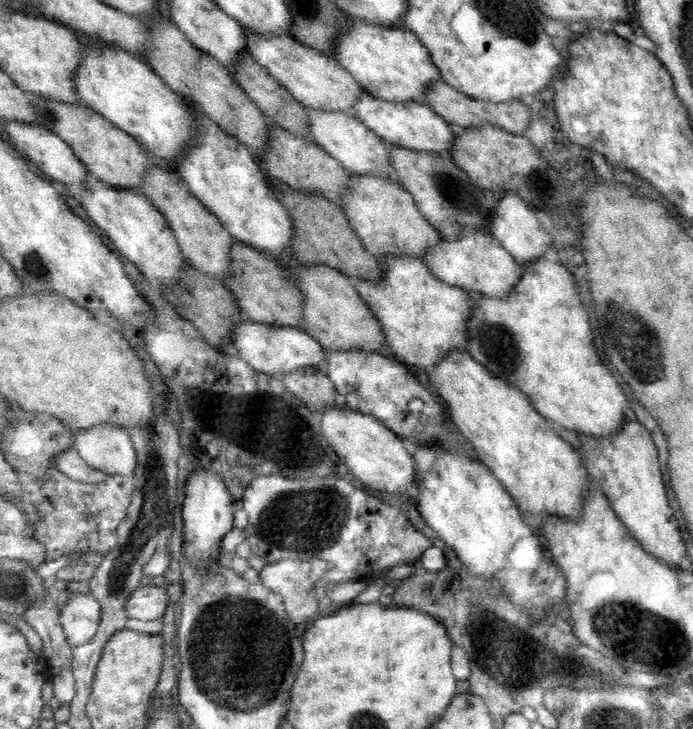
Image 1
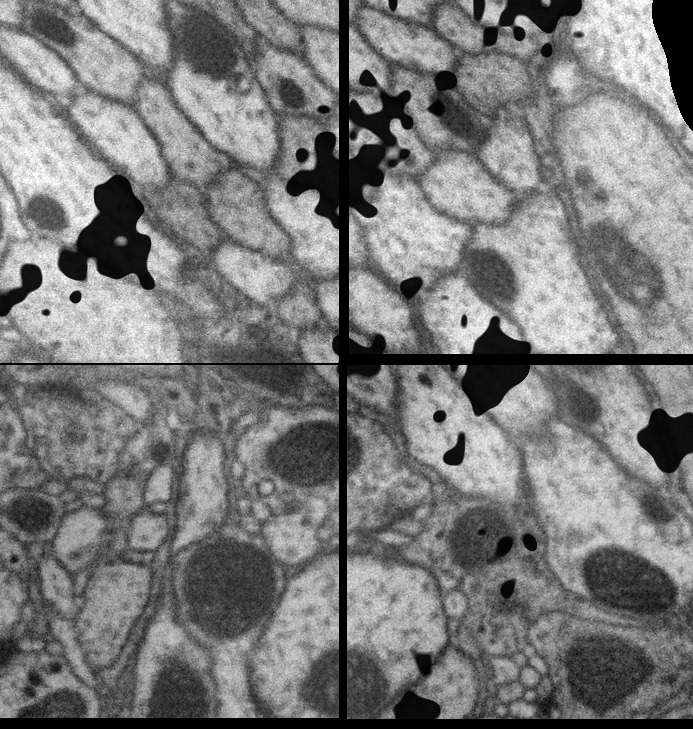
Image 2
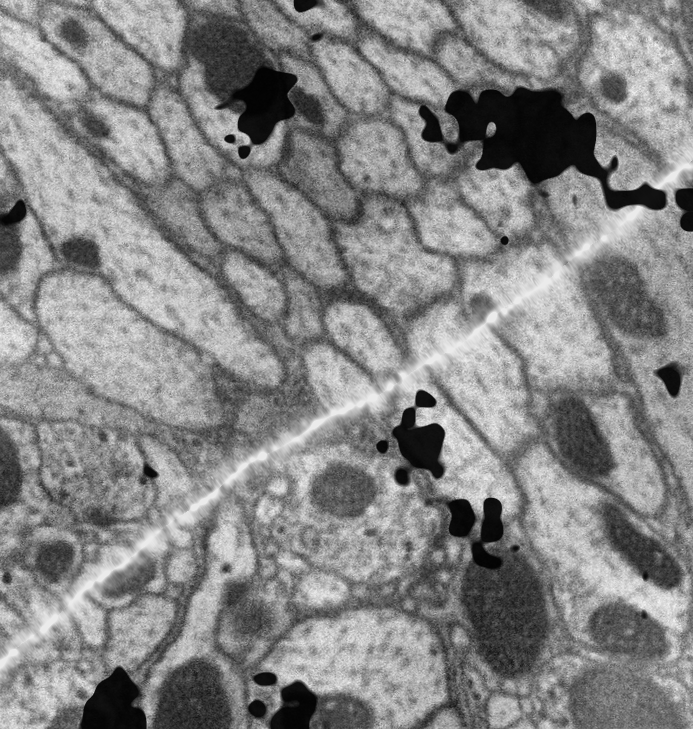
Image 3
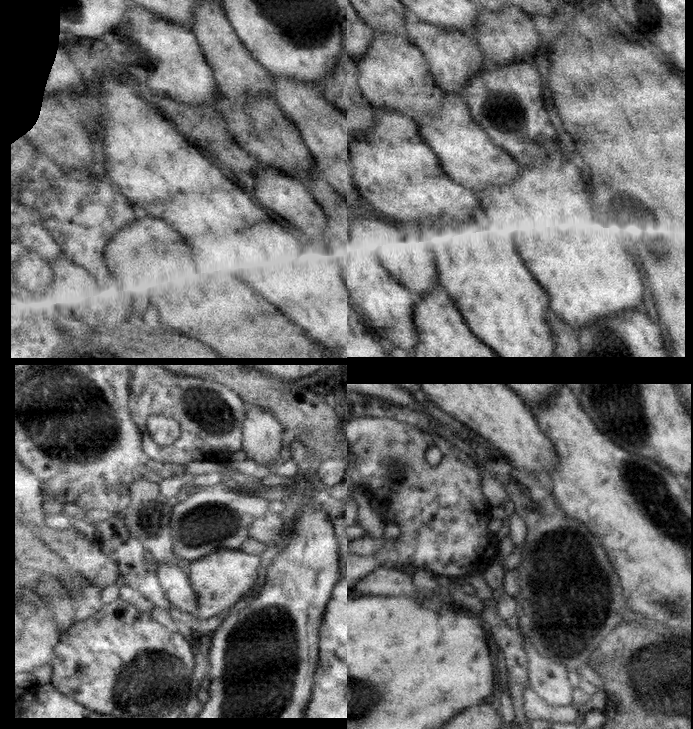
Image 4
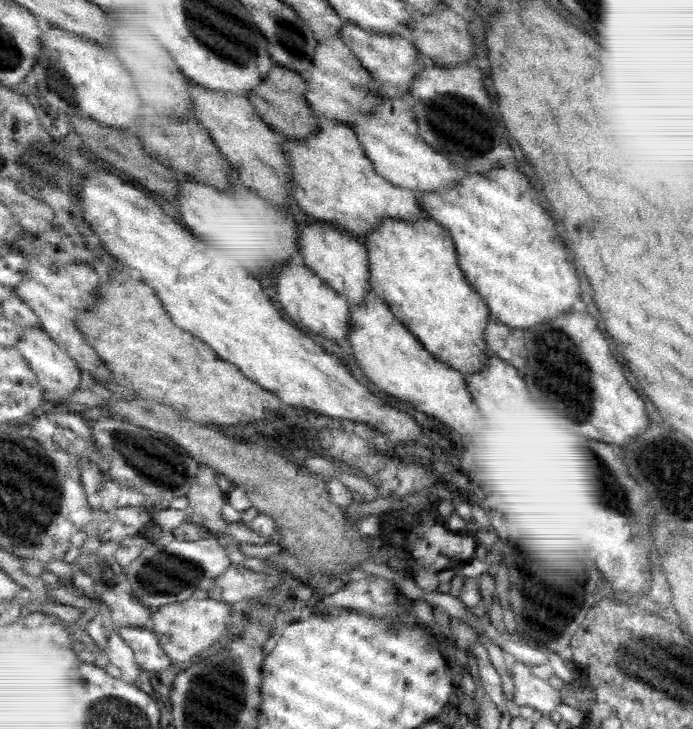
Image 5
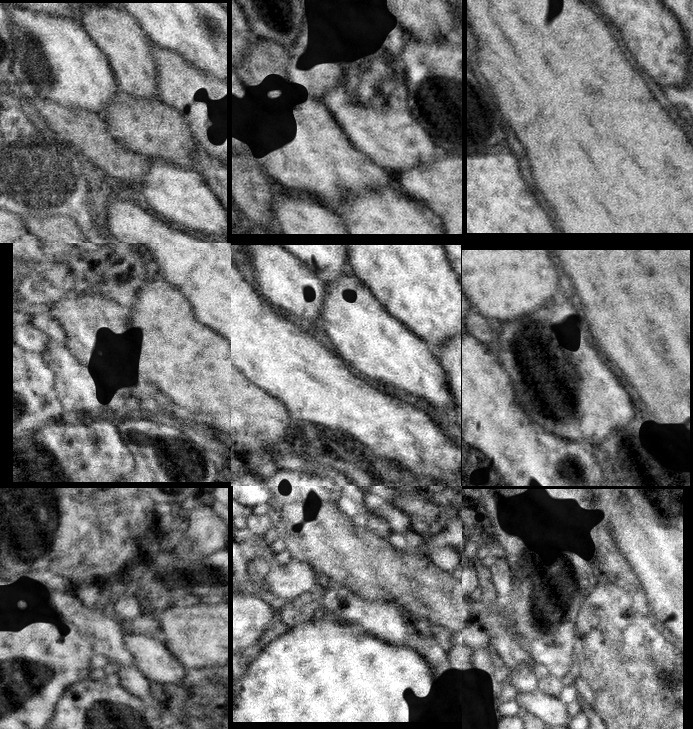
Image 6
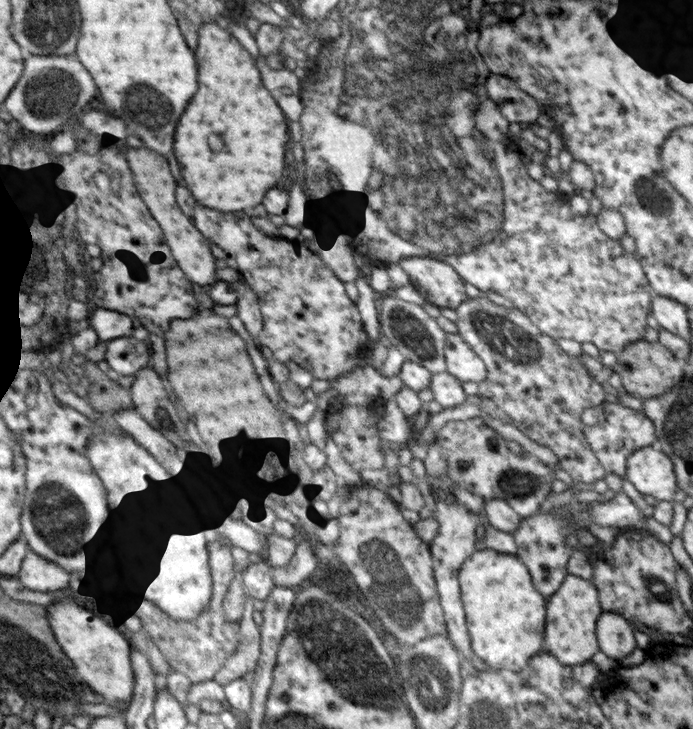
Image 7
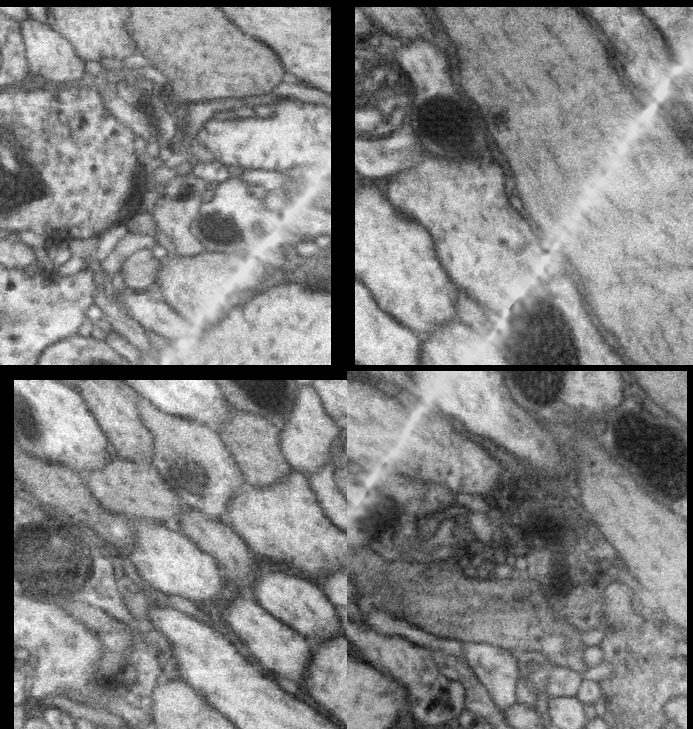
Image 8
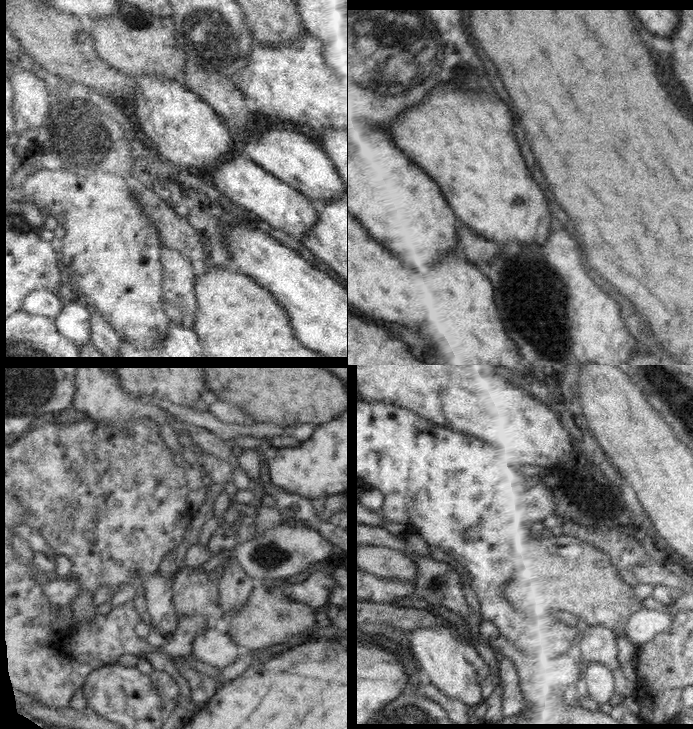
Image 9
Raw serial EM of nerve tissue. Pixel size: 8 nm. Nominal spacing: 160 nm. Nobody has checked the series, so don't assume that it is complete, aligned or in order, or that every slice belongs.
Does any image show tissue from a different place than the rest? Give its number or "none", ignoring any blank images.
7

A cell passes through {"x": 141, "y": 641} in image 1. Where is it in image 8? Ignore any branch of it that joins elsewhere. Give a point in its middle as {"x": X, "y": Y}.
{"x": 205, "y": 289}

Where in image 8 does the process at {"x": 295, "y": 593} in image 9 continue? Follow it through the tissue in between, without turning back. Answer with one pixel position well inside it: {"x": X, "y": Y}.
{"x": 434, "y": 700}

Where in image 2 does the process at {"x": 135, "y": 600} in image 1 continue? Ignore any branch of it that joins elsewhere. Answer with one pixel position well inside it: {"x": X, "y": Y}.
{"x": 147, "y": 532}

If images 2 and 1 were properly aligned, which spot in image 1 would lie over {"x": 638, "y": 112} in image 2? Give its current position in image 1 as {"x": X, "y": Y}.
{"x": 614, "y": 159}

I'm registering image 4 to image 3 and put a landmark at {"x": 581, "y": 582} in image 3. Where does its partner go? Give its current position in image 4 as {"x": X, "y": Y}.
{"x": 632, "y": 559}

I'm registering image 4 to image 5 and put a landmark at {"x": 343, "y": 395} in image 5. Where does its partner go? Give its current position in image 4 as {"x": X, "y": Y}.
{"x": 387, "y": 391}

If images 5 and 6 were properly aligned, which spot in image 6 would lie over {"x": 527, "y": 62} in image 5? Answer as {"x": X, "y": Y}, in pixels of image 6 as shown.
{"x": 531, "y": 51}

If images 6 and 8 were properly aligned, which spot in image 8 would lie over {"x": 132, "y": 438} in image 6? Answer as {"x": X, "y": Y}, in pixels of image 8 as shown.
{"x": 99, "y": 90}

